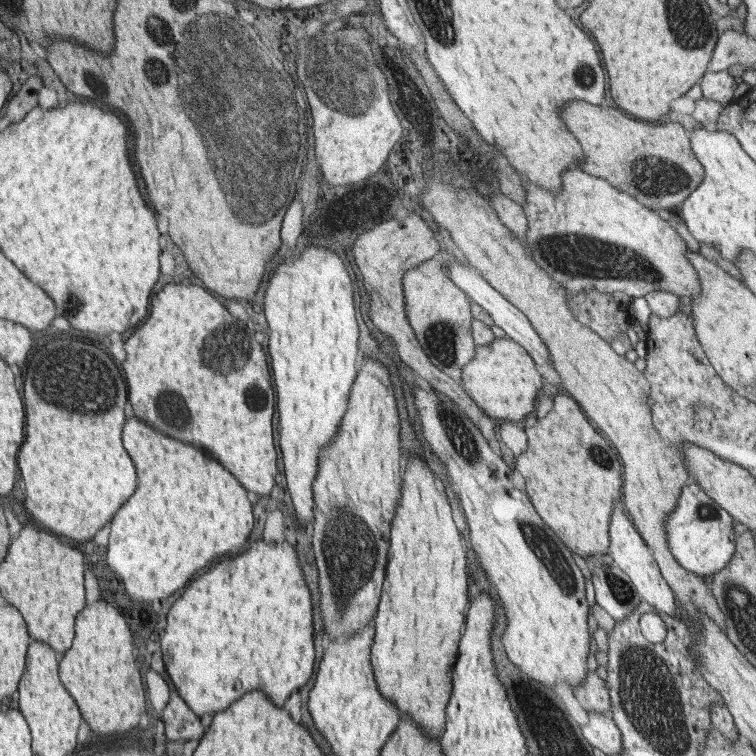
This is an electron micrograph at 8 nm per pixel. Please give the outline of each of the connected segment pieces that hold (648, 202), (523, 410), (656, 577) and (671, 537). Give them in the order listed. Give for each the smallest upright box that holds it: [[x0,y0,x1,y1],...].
[[564,102,704,210],[462,336,542,420],[609,501,679,617],[664,482,736,575]]

